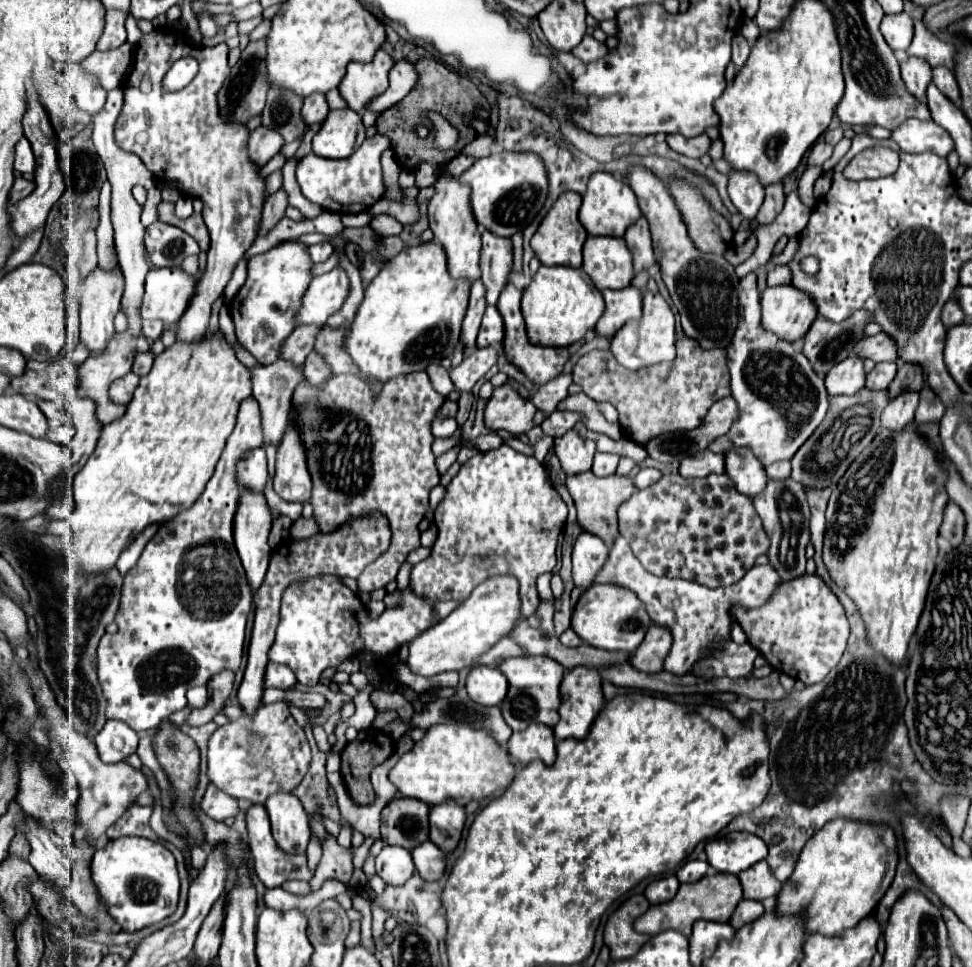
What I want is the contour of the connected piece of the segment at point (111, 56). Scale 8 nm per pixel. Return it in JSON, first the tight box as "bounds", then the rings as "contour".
{"bounds":[80,43,132,91],"contour":[[[126,43],[118,49],[112,51],[94,51],[92,55],[88,55],[80,67],[82,71],[86,71],[88,75],[98,77],[98,83],[106,89],[112,91],[116,87],[122,85],[124,81],[124,71],[128,75],[132,65],[132,45]]]}

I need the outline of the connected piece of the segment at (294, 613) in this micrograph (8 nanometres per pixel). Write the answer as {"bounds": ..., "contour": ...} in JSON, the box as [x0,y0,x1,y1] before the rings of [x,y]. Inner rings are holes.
{"bounds":[268,575,432,685],"contour":[[[316,575],[294,583],[284,591],[280,625],[268,657],[274,663],[288,665],[298,683],[316,685],[324,669],[336,667],[344,659],[358,655],[362,649],[370,649],[376,657],[386,657],[432,627],[432,605],[410,589],[388,593],[384,603],[384,613],[372,621],[360,599],[334,575]]]}

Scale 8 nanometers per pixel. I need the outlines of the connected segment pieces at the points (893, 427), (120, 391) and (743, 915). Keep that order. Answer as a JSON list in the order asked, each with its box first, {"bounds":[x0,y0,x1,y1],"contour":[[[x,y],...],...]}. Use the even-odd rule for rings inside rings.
[{"bounds":[882,393,918,433],"contour":[[[904,393],[888,403],[882,413],[882,427],[892,433],[904,431],[914,421],[914,411],[918,405],[918,393]]]},{"bounds":[110,373,140,405],"contour":[[[128,373],[128,375],[122,377],[122,379],[116,379],[116,381],[110,385],[110,397],[112,397],[112,401],[122,403],[122,405],[130,403],[132,393],[134,393],[134,389],[138,387],[138,381],[140,381],[140,377],[134,375],[134,373]]]},{"bounds":[730,899,764,929],"contour":[[[742,899],[736,907],[736,913],[730,919],[730,925],[734,929],[740,929],[752,921],[756,921],[760,915],[764,915],[764,905],[760,901],[752,901],[752,899]]]}]

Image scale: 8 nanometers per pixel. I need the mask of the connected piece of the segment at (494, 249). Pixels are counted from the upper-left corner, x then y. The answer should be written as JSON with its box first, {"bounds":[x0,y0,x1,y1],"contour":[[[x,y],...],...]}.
{"bounds":[482,231,512,305],"contour":[[[490,231],[482,233],[482,283],[486,287],[488,305],[496,305],[498,297],[508,281],[512,271],[512,243],[510,239],[502,239],[492,235]]]}

